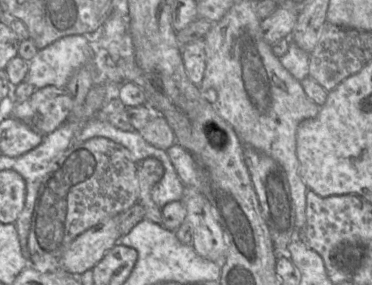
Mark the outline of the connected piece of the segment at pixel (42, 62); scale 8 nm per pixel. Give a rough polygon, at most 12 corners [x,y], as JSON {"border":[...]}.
{"border":[[64,36],[38,50],[25,81],[66,89],[92,59],[90,36]]}

